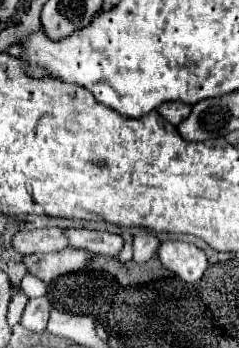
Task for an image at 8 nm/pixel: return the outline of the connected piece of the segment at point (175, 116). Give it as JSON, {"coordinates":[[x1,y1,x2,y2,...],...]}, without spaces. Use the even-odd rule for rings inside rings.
{"coordinates":[[166,101,158,107,158,113,168,119,172,125,178,125,182,119,186,119,190,115,192,107,186,105,186,103,180,103,180,101]]}

